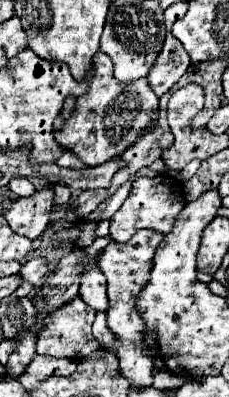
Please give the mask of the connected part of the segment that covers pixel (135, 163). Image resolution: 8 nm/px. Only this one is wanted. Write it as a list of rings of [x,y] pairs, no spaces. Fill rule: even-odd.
[[[162,95],[160,97],[160,121],[156,125],[156,129],[150,133],[150,135],[144,135],[134,147],[130,147],[130,151],[126,151],[120,159],[128,163],[128,167],[124,167],[122,171],[116,173],[116,179],[112,179],[112,185],[108,187],[110,195],[114,195],[114,191],[126,183],[126,179],[136,173],[138,169],[142,167],[148,167],[150,163],[154,163],[156,159],[160,159],[162,151],[168,149],[174,141],[174,135],[168,127],[168,121],[166,121],[166,105],[168,105],[168,99],[170,95]]]

